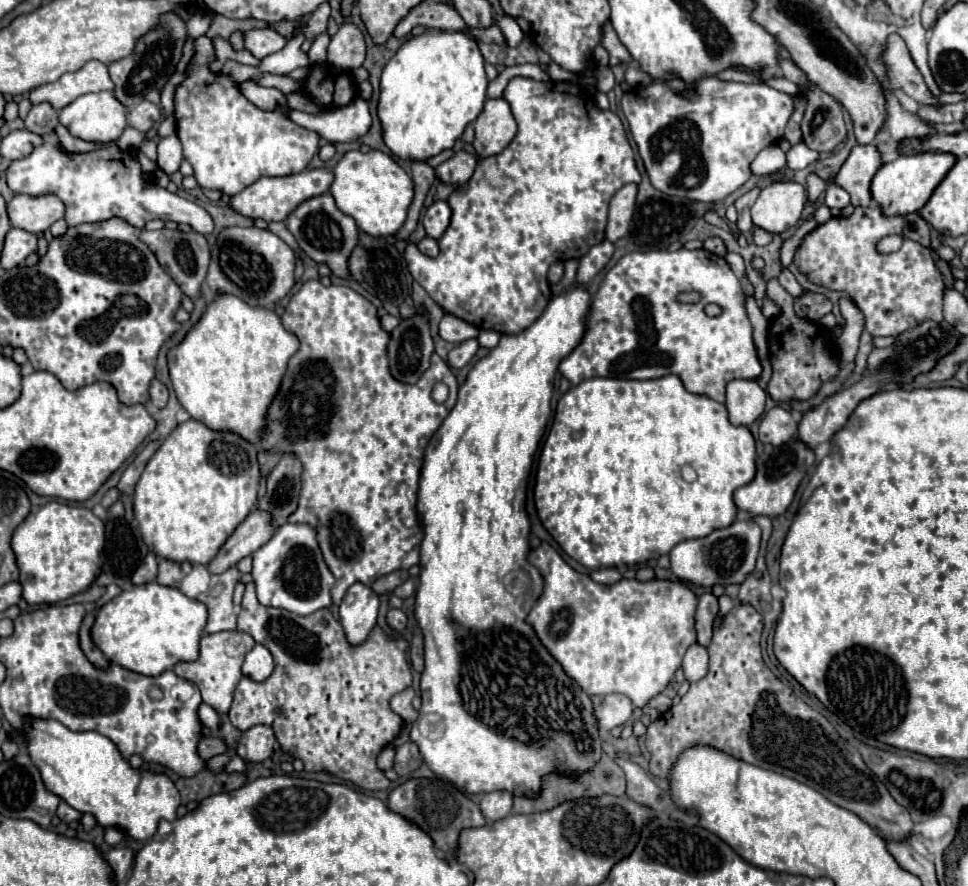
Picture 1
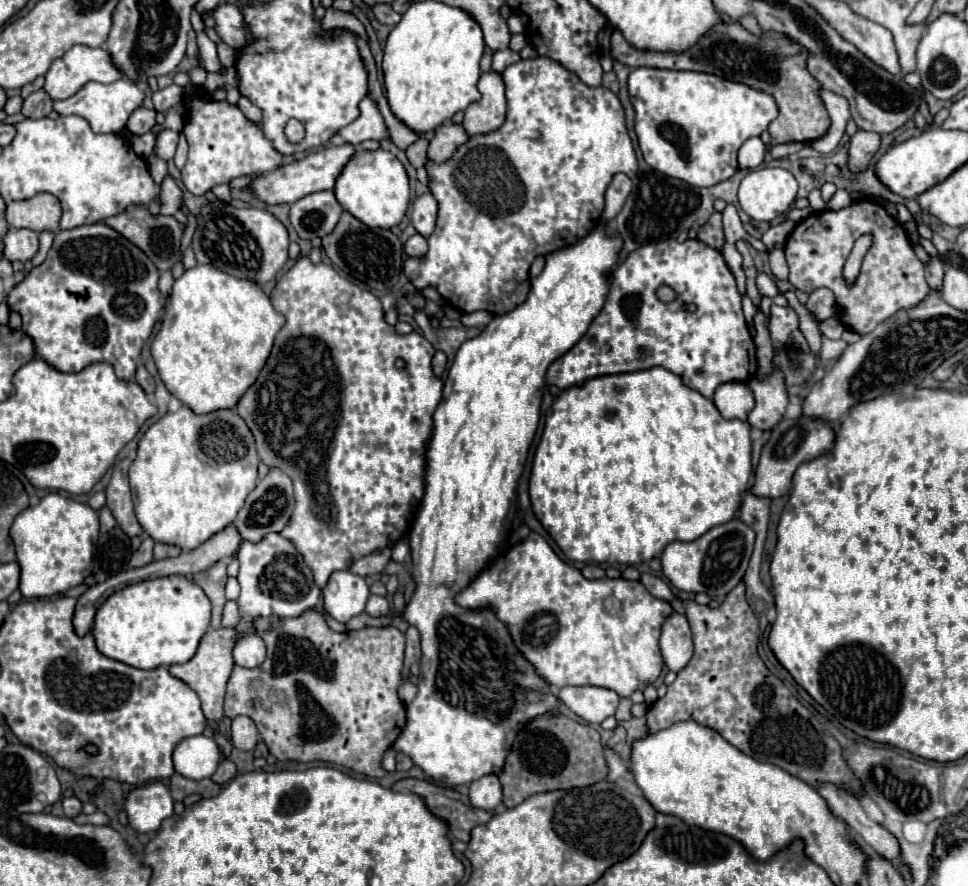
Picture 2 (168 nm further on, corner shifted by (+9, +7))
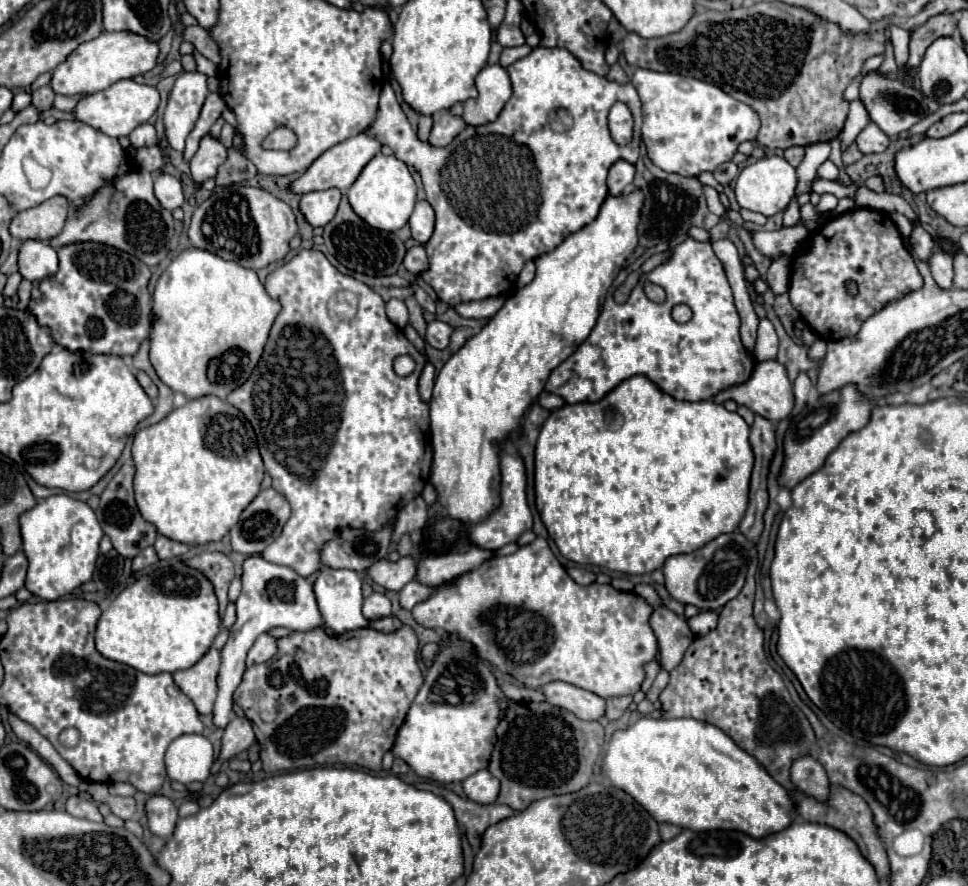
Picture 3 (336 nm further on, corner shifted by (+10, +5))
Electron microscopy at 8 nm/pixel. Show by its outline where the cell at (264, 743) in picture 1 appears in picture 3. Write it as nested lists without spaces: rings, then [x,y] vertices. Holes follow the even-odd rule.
[[[234,718],[234,720],[224,728],[222,752],[220,752],[218,760],[211,769],[211,775],[219,772],[220,769],[217,768],[219,767],[219,759],[230,760],[230,758],[234,758],[236,754],[248,750],[254,742],[256,742],[256,738],[254,738],[254,730],[252,730],[250,720],[248,720],[248,718]]]

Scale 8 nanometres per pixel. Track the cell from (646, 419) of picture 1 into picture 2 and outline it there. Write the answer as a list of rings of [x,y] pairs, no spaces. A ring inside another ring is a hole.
[[[649,368],[629,374],[613,374],[613,376],[599,376],[593,380],[587,380],[583,386],[573,386],[561,392],[551,410],[547,412],[545,430],[541,434],[541,442],[535,450],[533,458],[533,470],[529,480],[529,494],[531,494],[531,506],[543,528],[549,532],[549,536],[557,542],[557,546],[563,550],[563,554],[577,562],[609,562],[609,564],[639,564],[649,562],[653,558],[659,558],[663,548],[669,542],[681,540],[681,542],[693,542],[699,536],[703,536],[713,526],[725,524],[735,518],[741,496],[747,490],[747,480],[751,476],[751,438],[749,428],[741,420],[725,420],[719,410],[715,408],[713,400],[703,398],[699,392],[687,388],[679,376],[673,372],[667,372],[665,368]]]

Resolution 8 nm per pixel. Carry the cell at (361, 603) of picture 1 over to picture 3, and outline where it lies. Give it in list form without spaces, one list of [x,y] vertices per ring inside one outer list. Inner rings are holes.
[[[322,568],[318,572],[318,578],[314,582],[314,592],[318,600],[320,614],[324,622],[336,632],[342,634],[346,630],[356,630],[368,626],[368,620],[362,614],[362,580],[354,570],[334,570],[334,568]]]

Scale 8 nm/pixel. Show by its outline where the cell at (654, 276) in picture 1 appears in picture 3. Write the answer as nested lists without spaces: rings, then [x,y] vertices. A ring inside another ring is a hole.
[[[686,238],[676,244],[672,248],[672,258],[656,266],[650,274],[644,274],[624,304],[614,302],[614,290],[626,276],[638,270],[652,254],[666,250],[670,250],[666,242],[648,248],[632,266],[616,276],[596,326],[574,354],[552,370],[546,382],[548,392],[562,396],[568,404],[598,402],[598,398],[608,394],[622,380],[634,374],[646,374],[662,392],[676,400],[700,402],[712,400],[718,392],[750,378],[756,360],[740,340],[740,318],[734,308],[730,284],[726,282],[726,274],[710,242]],[[644,282],[662,286],[666,290],[666,302],[650,302],[644,294]],[[674,304],[688,304],[692,308],[690,322],[678,324],[672,320],[670,312]]]

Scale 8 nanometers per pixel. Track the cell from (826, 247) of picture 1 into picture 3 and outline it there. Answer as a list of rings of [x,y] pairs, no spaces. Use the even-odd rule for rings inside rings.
[[[854,208],[828,218],[812,232],[800,252],[794,254],[790,270],[790,300],[804,322],[824,340],[854,338],[860,326],[888,302],[922,288],[922,276],[904,248],[902,236],[886,212]],[[844,282],[858,282],[858,296],[846,294]]]

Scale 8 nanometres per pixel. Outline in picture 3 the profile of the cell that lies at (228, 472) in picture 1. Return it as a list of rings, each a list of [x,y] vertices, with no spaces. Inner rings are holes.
[[[216,396],[188,400],[182,408],[172,410],[158,424],[136,432],[132,458],[136,468],[134,492],[142,518],[156,526],[158,534],[182,544],[206,544],[222,540],[238,522],[242,510],[254,500],[254,494],[258,494],[264,476],[264,464],[250,422],[238,408]]]

